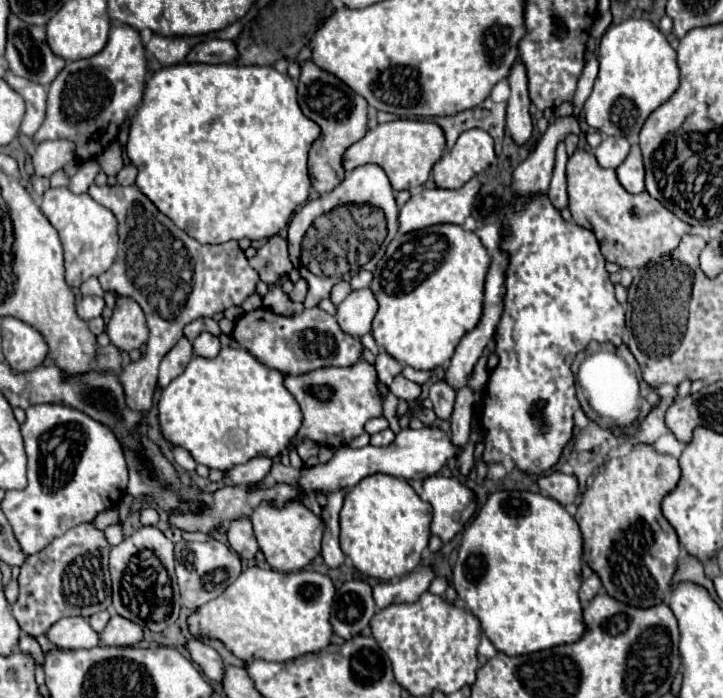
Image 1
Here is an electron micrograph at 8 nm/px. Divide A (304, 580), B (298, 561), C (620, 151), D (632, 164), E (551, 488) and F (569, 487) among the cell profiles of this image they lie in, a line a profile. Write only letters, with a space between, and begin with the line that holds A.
A
B
C
D
E F

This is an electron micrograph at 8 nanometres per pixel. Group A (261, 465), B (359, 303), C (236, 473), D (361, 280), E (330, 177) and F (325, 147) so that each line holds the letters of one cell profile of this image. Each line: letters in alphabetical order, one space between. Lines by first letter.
A C
B
D
E F

